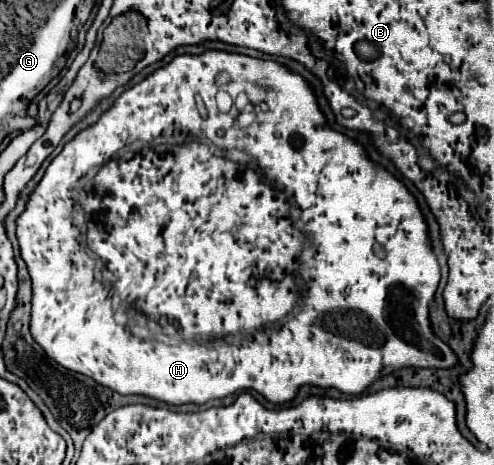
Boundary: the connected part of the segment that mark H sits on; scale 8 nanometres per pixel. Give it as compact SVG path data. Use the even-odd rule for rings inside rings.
M206 51L198 57L192 57L192 55L174 57L166 67L154 71L142 83L126 89L118 97L114 107L98 119L96 125L92 125L90 129L84 129L82 133L78 133L72 141L68 141L64 145L64 149L48 165L44 179L38 183L38 187L30 195L26 211L18 217L16 225L18 225L16 233L18 233L20 253L28 265L28 273L32 277L32 289L34 289L32 321L30 321L32 337L50 355L50 359L54 359L62 367L78 371L82 375L88 375L96 383L104 383L104 387L110 387L112 391L118 391L122 395L138 393L138 395L158 399L162 403L182 405L182 403L206 403L210 399L222 399L236 391L252 389L252 391L258 391L260 395L264 395L272 403L286 403L296 395L298 387L302 387L302 385L334 387L342 393L358 395L374 379L378 379L380 375L392 373L394 369L400 369L400 367L450 369L450 367L458 365L454 351L440 339L434 339L432 329L430 329L428 305L434 299L434 293L438 289L440 267L438 267L436 255L430 249L426 223L418 209L416 199L408 193L408 189L404 187L402 181L398 181L396 177L392 177L390 173L380 169L376 163L372 163L358 143L344 137L342 133L328 129L324 115L320 113L320 109L316 105L316 97L314 97L310 85L300 75L290 73L286 67L282 67L274 61L264 61L264 59L244 57L244 55L230 55L230 53L222 53L222 51ZM222 71L226 71L230 75L230 81L226 85L216 83L218 73L222 73ZM218 91L228 91L232 95L232 99L236 99L240 93L246 93L248 101L250 101L248 113L256 115L254 123L250 123L244 129L234 129L232 119L228 115L220 115L216 111L214 95ZM176 133L182 133L182 135L190 133L190 137L196 141L190 141L186 137L186 141L182 145L176 145L170 149L166 145L152 145L158 137L162 137L162 135L172 137ZM204 143L210 143L214 147L214 151L236 149L236 151L250 155L252 167L262 169L264 177L268 177L272 183L278 183L278 189L282 189L284 195L288 195L292 199L292 207L284 201L282 193L278 193L274 187L260 181L258 171L254 171L252 167L230 165L230 161L212 155L208 145L204 145ZM88 171L98 171L98 173L94 177L92 195L86 195L84 209L88 213L96 215L96 221L92 225L94 229L88 227L85 235L81 236L80 227L75 223L76 202L72 205L72 201L74 201L74 193L78 189L78 179L82 179ZM300 233L304 235L304 241L312 243L312 247L316 251L314 265L310 269L304 263L300 263L300 267L296 263L296 255L300 253L300 243L302 243ZM374 245L380 245L384 249L384 257L374 255ZM98 259L104 261L104 269L102 269L104 279L100 279L102 283L96 279ZM302 287L306 287L308 293L306 293L306 297L300 299L300 305L296 307L296 291L300 291L300 295L302 295ZM114 293L120 297L120 305L130 307L130 313L132 313L130 323L118 325L114 321L114 299L112 299Z

